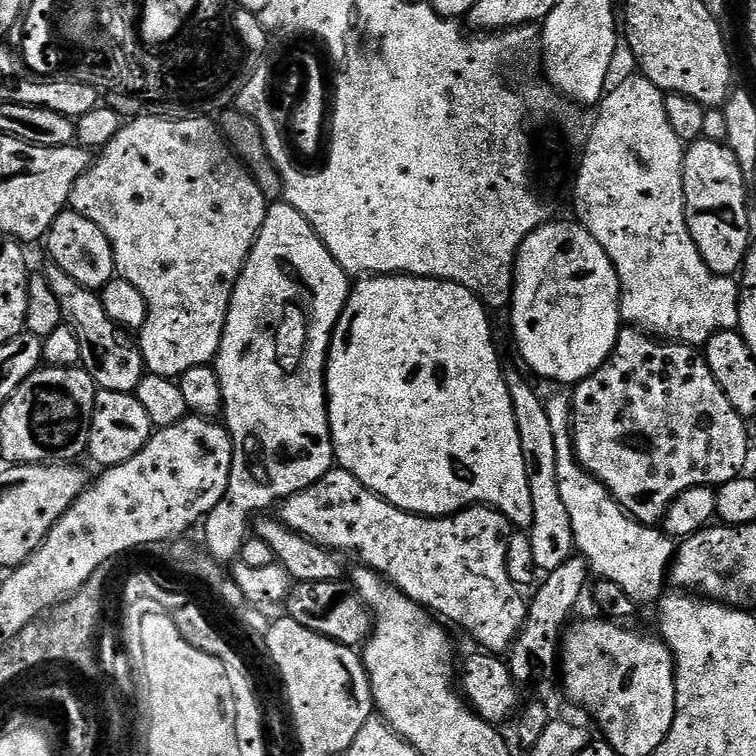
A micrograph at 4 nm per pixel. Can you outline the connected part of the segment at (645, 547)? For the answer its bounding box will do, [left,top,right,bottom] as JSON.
[546,395,677,606]

